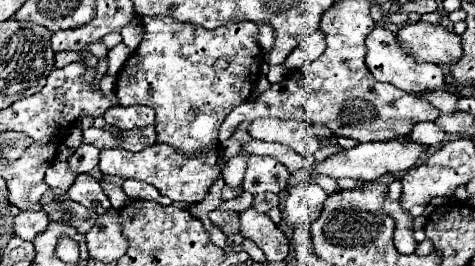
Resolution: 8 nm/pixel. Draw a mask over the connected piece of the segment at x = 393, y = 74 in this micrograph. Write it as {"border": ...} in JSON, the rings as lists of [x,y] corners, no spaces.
{"border":[[[376,26],[368,38],[366,38],[366,66],[372,72],[372,76],[380,82],[390,82],[396,88],[404,90],[404,92],[424,92],[424,88],[446,88],[444,86],[444,74],[442,68],[436,64],[422,64],[418,60],[414,60],[396,40],[396,34]]]}

